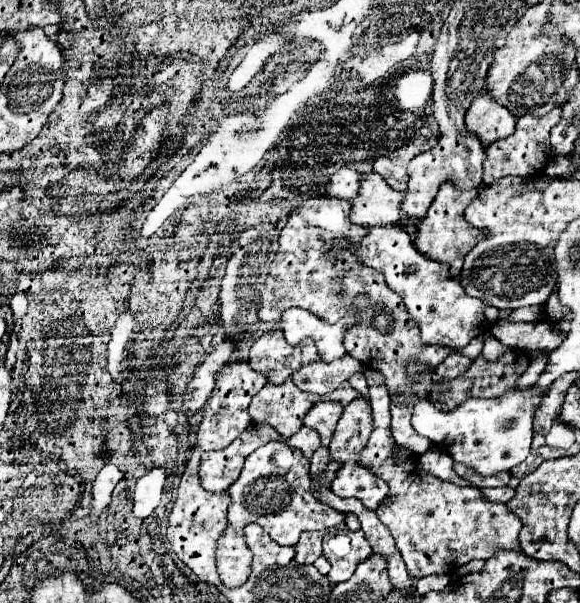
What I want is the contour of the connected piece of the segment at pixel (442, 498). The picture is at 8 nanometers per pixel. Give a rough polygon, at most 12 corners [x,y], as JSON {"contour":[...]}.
{"contour":[[365,372],[357,462],[389,484],[377,516],[413,578],[519,550],[521,520],[393,456],[391,400]]}

